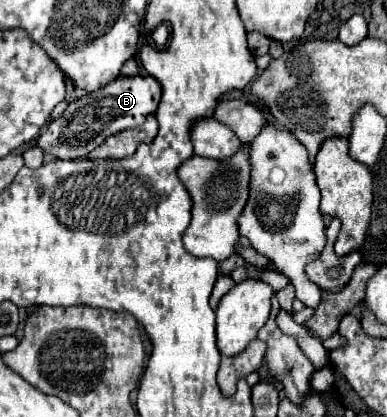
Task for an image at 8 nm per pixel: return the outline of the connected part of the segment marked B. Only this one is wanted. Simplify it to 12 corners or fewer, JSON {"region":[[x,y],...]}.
{"region":[[118,77],[70,101],[34,143],[82,159],[156,111],[152,77]]}

